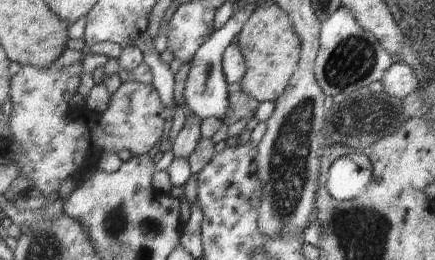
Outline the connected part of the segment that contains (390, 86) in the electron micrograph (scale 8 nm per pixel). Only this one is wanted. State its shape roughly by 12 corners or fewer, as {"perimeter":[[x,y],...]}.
{"perimeter":[[392,64],[383,78],[383,92],[401,101],[419,89],[413,69]]}

